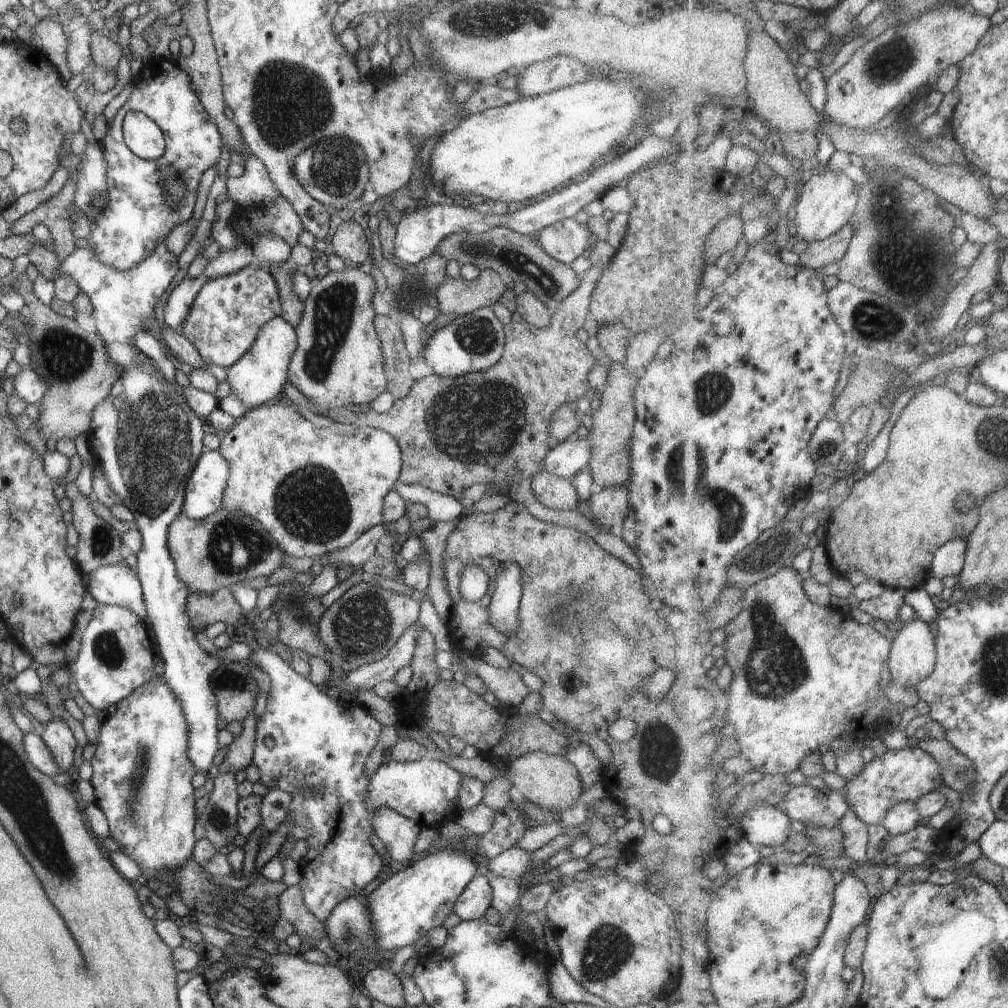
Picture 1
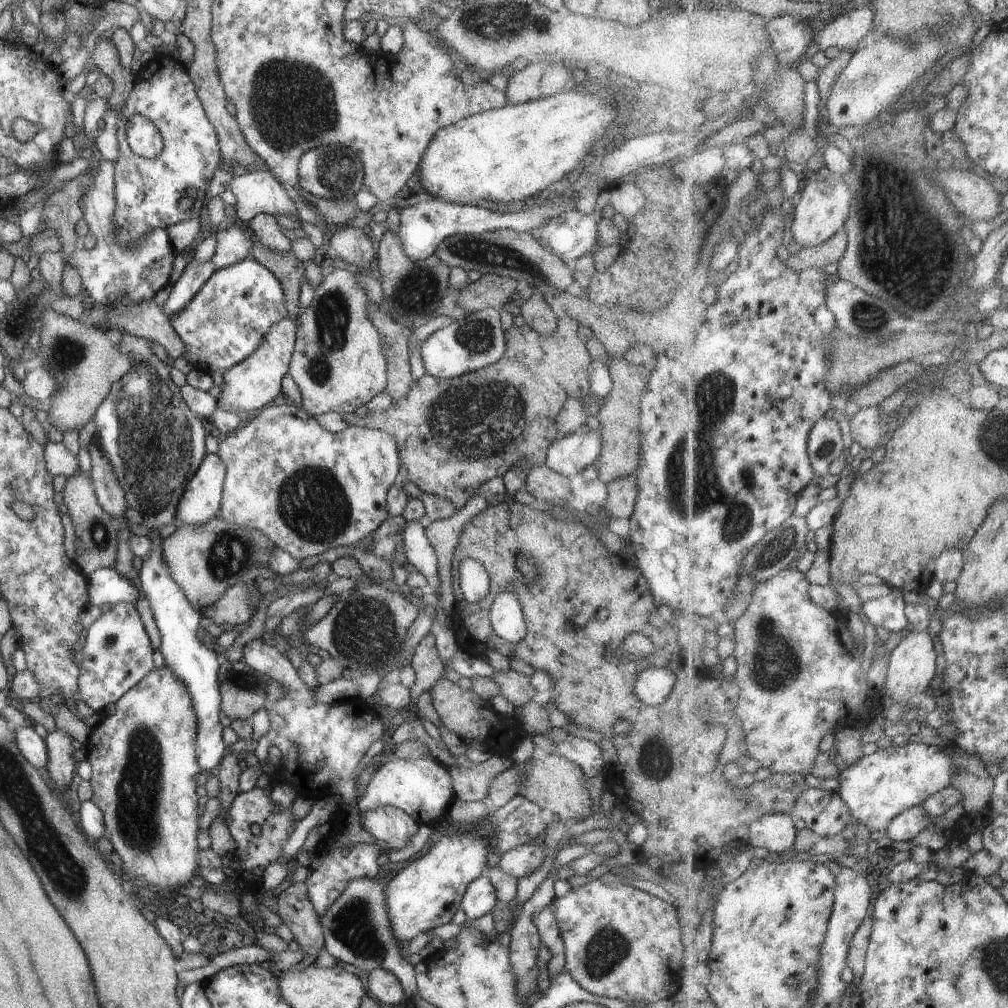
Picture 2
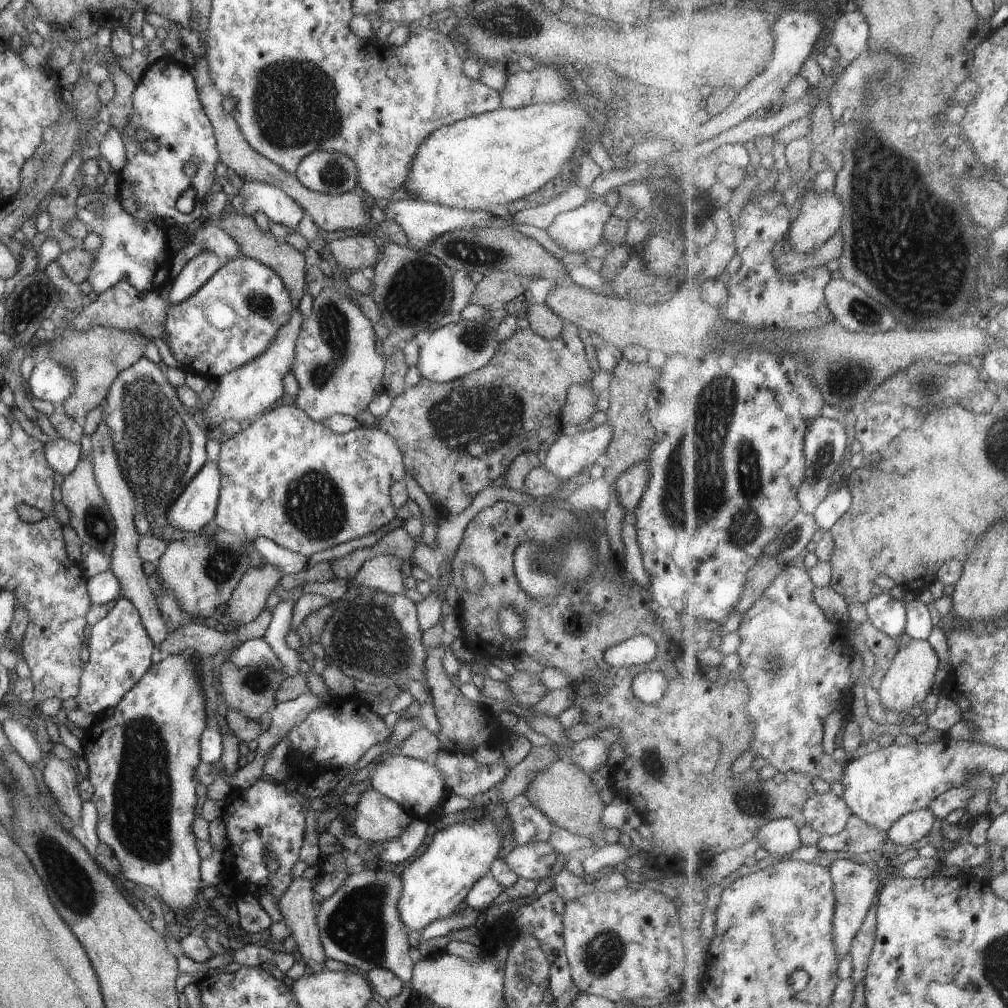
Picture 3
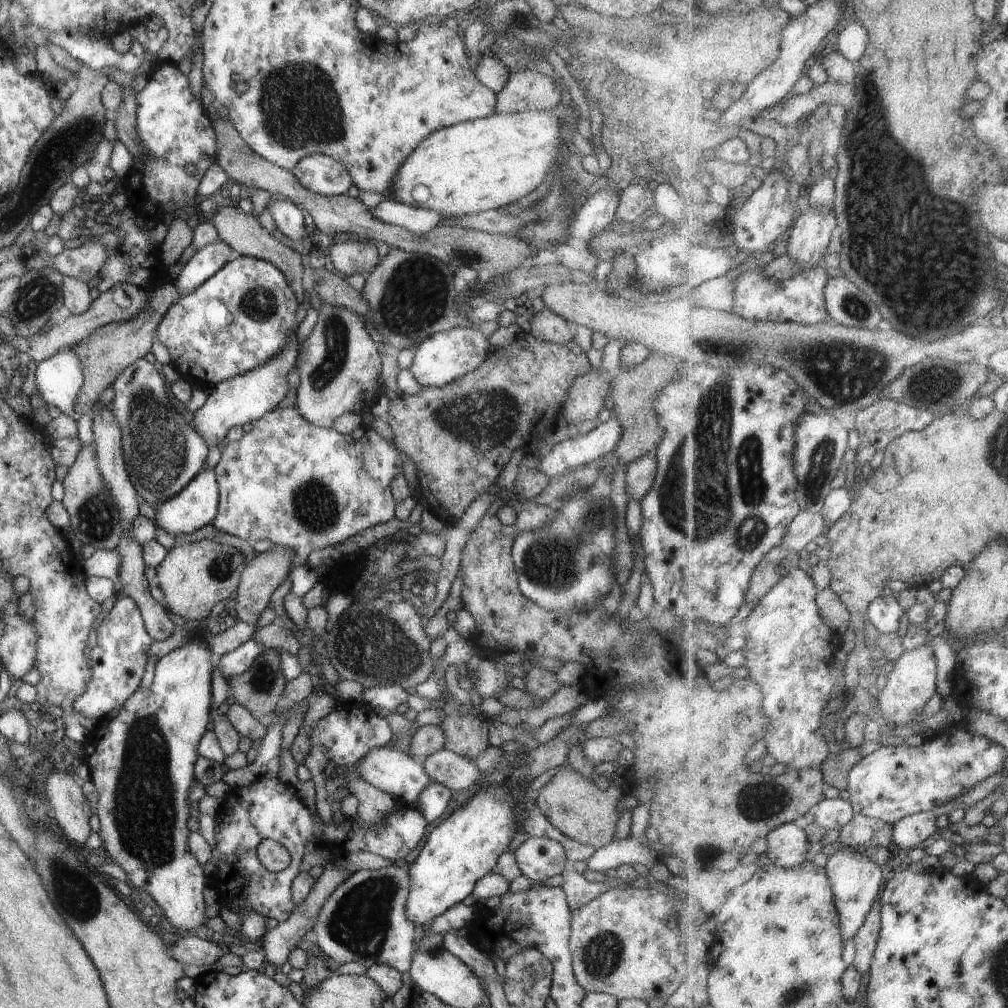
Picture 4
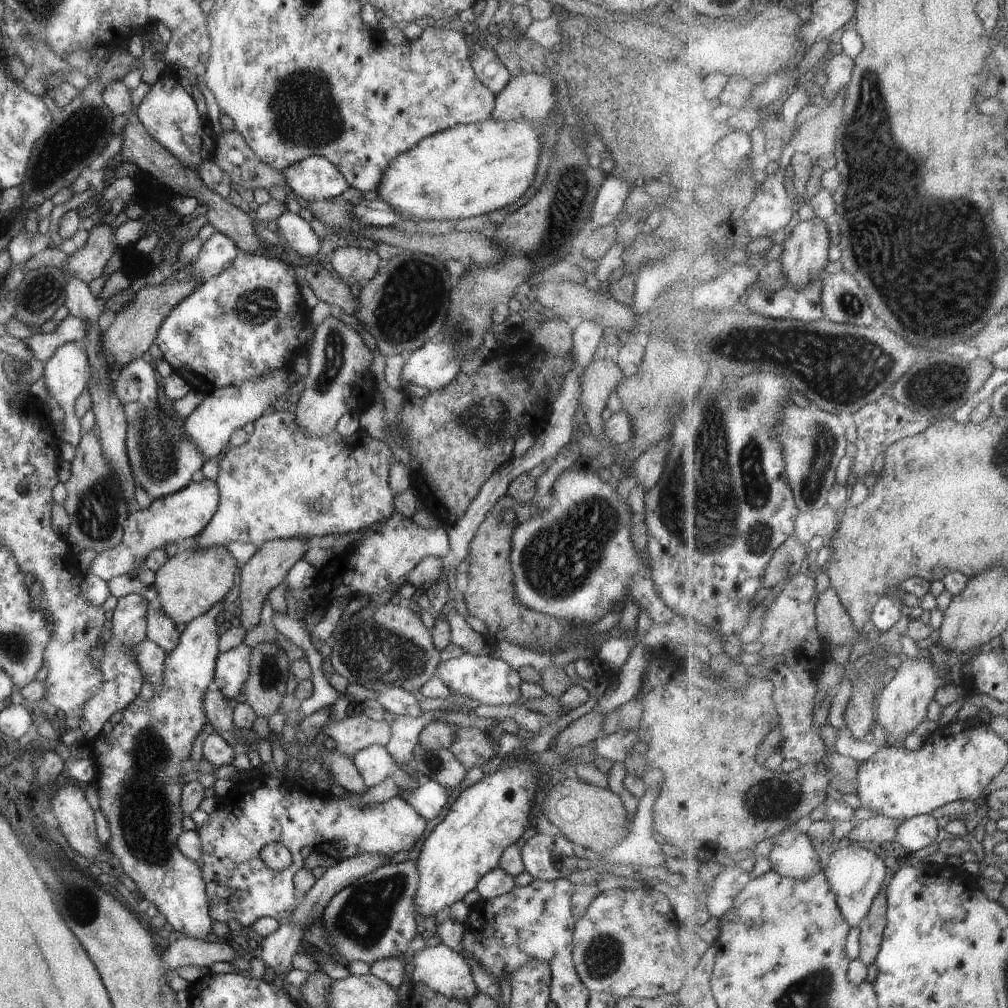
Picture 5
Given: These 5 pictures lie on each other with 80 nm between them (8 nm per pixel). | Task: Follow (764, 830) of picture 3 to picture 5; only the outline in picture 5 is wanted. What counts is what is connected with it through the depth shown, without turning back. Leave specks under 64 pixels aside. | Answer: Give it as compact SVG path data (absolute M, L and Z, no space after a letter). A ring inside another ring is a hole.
M785 830L780 836L776 837L772 846L773 850L769 852L767 859L771 862L771 870L777 872L777 874L782 874L787 878L808 879L823 870L821 868L822 857L811 846L811 839L807 833Z

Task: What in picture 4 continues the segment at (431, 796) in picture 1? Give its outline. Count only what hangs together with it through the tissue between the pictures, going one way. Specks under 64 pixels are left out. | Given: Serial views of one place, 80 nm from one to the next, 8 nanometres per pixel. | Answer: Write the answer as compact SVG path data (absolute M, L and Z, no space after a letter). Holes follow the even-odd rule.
M373 747L368 750L356 764L356 772L360 777L367 781L369 785L376 789L390 794L398 804L405 807L413 807L418 794L433 781L423 770L418 759L411 758L409 755L390 749L389 747Z

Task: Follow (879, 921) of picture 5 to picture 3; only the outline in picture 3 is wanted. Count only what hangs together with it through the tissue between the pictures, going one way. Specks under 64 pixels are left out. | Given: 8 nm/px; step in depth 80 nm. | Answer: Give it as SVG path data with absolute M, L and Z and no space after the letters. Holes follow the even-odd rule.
M876 905L870 910L862 929L858 932L858 936L854 938L850 956L853 966L851 976L853 976L856 983L863 982L867 976L867 969L878 933L877 911L878 906Z

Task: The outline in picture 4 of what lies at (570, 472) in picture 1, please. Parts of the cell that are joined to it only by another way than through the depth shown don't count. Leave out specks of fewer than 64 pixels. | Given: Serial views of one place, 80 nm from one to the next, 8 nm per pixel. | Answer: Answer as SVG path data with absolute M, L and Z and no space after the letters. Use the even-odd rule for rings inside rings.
M612 416L605 422L598 422L589 433L573 434L553 445L549 452L538 459L536 468L550 479L556 474L565 474L576 466L597 459L611 452L621 436L621 425Z

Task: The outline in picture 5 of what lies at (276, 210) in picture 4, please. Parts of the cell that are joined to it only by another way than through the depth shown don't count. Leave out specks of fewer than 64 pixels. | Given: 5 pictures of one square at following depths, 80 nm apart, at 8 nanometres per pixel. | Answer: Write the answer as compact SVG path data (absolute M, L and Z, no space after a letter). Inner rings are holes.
M285 210L276 220L276 228L283 233L291 250L303 258L319 257L319 242L316 234L308 224L304 215L296 215Z

